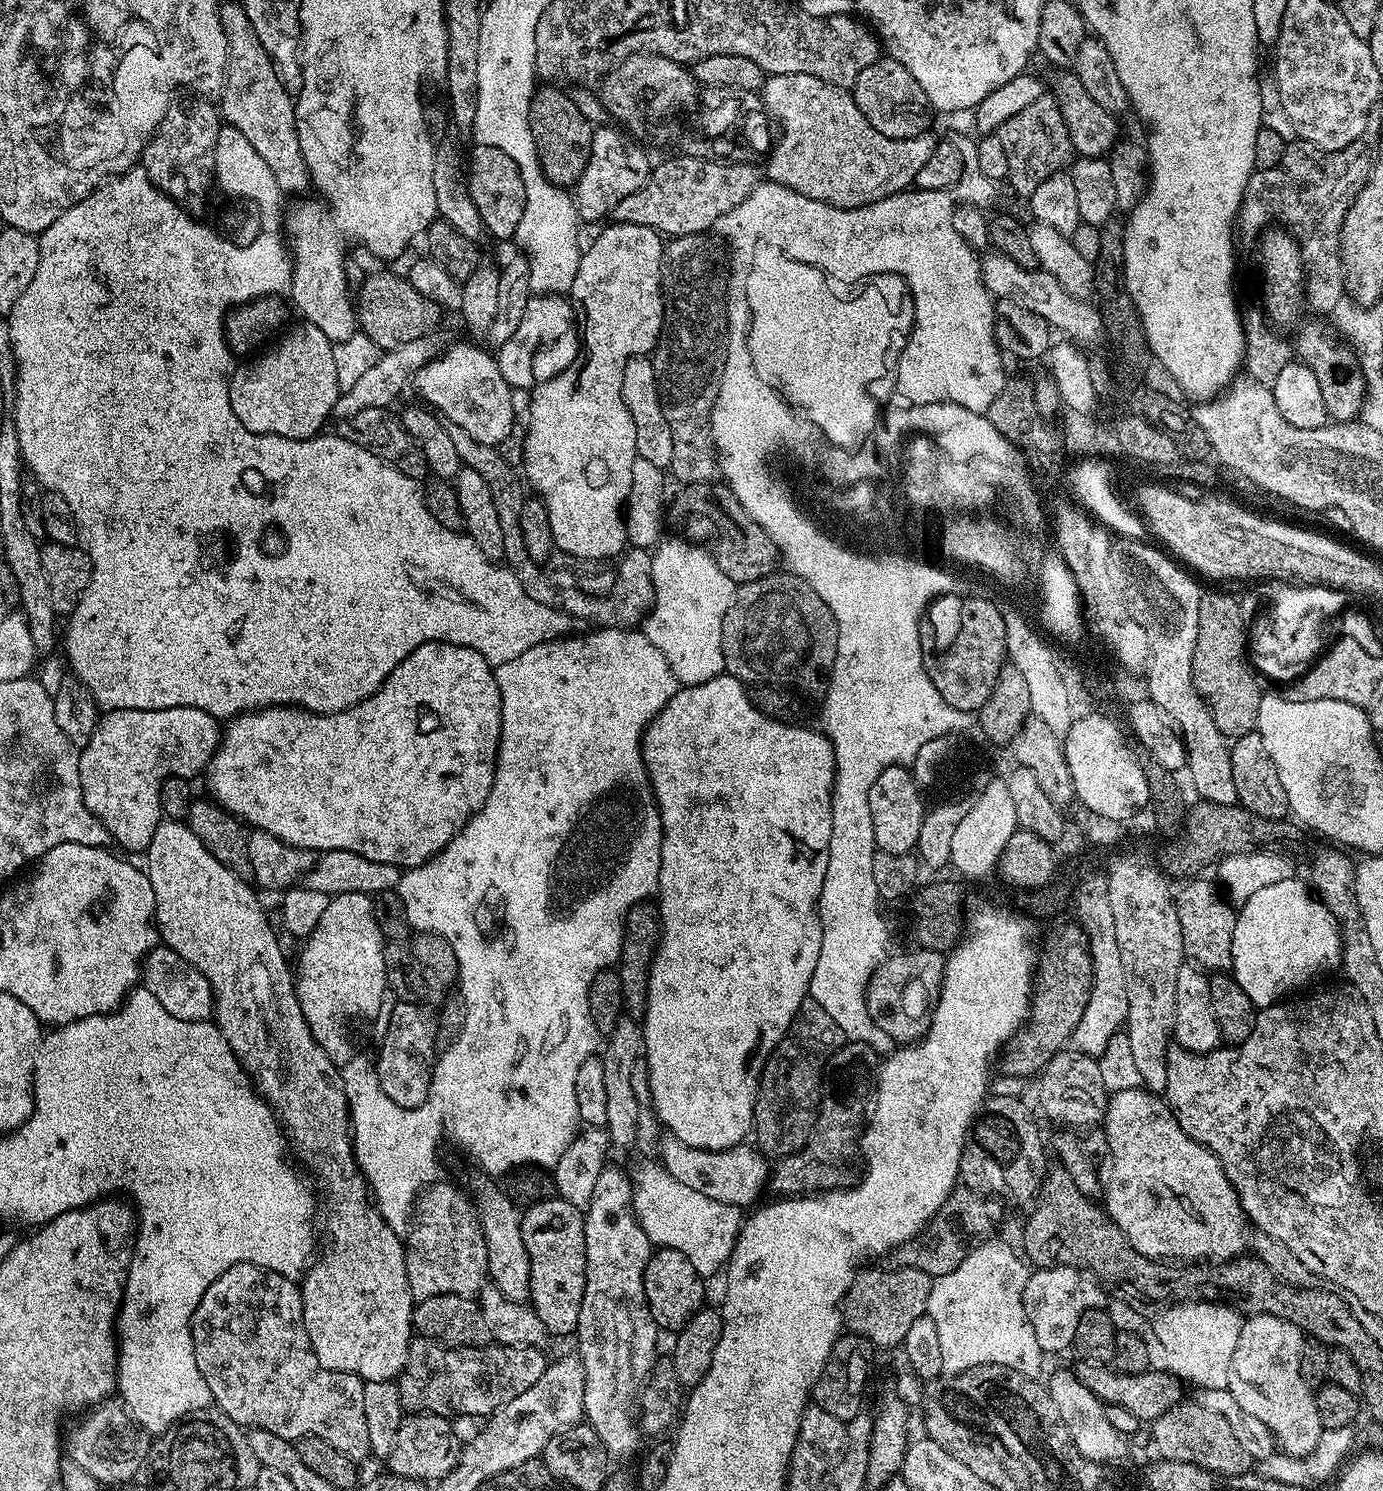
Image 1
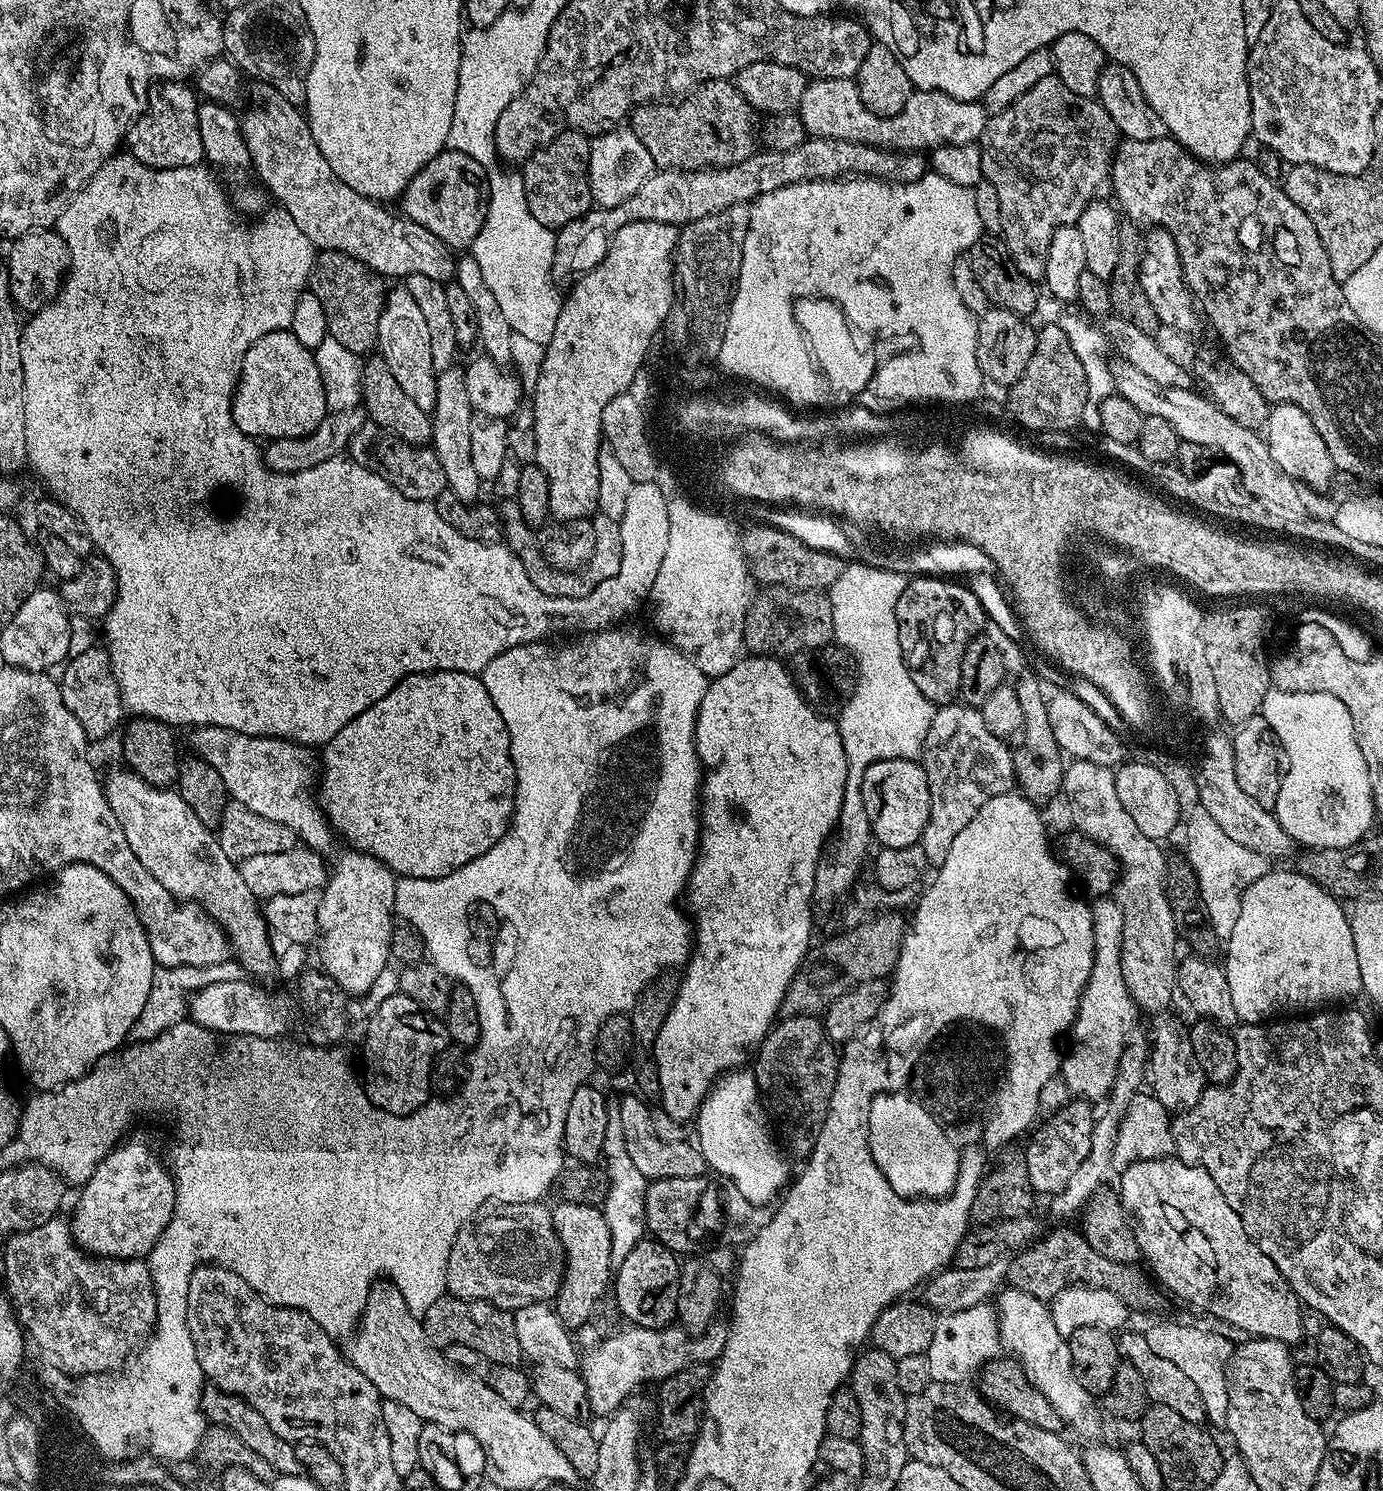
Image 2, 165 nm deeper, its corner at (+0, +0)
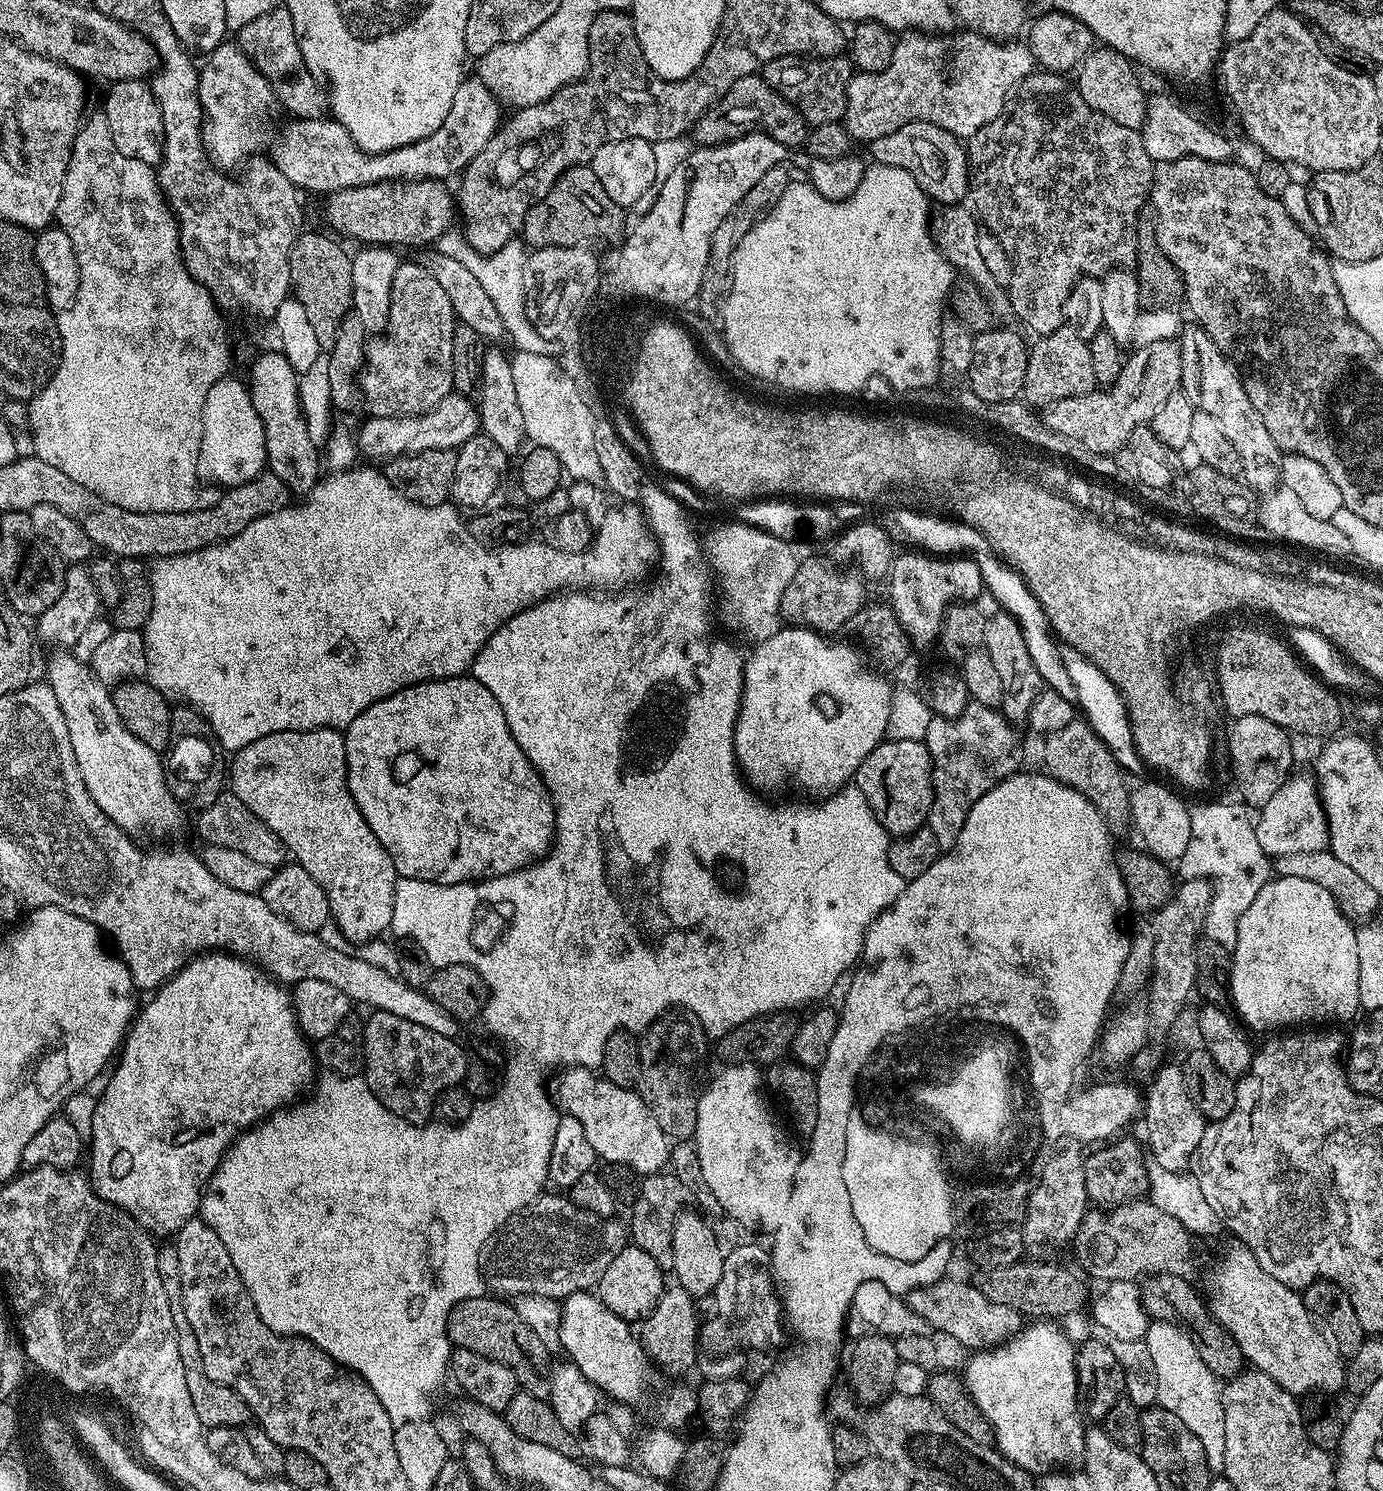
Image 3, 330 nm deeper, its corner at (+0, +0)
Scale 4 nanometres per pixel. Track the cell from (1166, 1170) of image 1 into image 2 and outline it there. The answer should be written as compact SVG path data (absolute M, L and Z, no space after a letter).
M1170 1158L1136 1160L1119 1173L1120 1184L1118 1183L1118 1191L1120 1201L1124 1204L1125 1213L1134 1221L1136 1241L1140 1247L1140 1254L1145 1261L1148 1259L1148 1264L1152 1267L1153 1272L1151 1272L1151 1275L1169 1293L1172 1291L1178 1299L1185 1300L1186 1303L1193 1304L1194 1307L1201 1308L1202 1311L1209 1312L1210 1315L1217 1316L1218 1319L1225 1320L1228 1324L1233 1324L1240 1332L1248 1332L1244 1334L1249 1337L1262 1340L1277 1340L1283 1344L1295 1346L1304 1336L1304 1320L1300 1317L1302 1305L1300 1299L1294 1294L1294 1290L1286 1282L1284 1275L1278 1270L1278 1266L1274 1266L1274 1262L1270 1262L1270 1258L1266 1258L1266 1254L1262 1254L1262 1250L1258 1245L1248 1237L1248 1231L1242 1226L1242 1218L1238 1218L1238 1214L1230 1207L1230 1202L1226 1202L1222 1190L1218 1190L1218 1182L1214 1182L1214 1178L1210 1178L1207 1170L1198 1164L1186 1164L1179 1158L1168 1159Z

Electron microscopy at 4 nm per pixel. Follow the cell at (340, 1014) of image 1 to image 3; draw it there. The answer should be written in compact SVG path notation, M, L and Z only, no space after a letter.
M311 728L301 732L266 734L266 738L250 742L250 746L238 749L231 757L230 792L281 839L295 863L301 864L310 878L322 886L331 919L336 920L348 942L375 940L391 929L398 879L396 867L390 862L390 854L382 850L382 842L374 838L374 830L366 826L366 818L362 818L362 810L358 810L348 789L343 731Z

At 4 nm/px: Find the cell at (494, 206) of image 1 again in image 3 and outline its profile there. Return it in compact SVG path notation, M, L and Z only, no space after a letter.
M387 180L370 186L354 186L346 190L327 193L324 204L324 216L333 228L333 233L341 237L349 236L352 240L361 240L364 246L397 246L416 248L419 244L428 244L436 240L452 224L454 216L454 196L448 193L444 180Z

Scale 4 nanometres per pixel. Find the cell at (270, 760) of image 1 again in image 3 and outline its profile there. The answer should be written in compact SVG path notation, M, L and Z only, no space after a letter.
M471 675L426 680L423 684L400 688L385 700L374 702L369 708L362 710L362 714L358 714L358 718L354 718L354 722L343 729L343 733L348 789L358 810L362 810L362 818L366 818L366 826L374 830L374 838L382 842L382 850L390 854L390 862L394 862L397 877L405 880L429 880L435 884L479 882L517 872L548 855L556 835L556 808L552 804L552 796L536 767L528 761L526 754L522 754L518 742L514 742L510 726L506 726L502 706L498 706L498 698L494 698L494 694L490 694L490 690L482 686L482 682L473 680Z

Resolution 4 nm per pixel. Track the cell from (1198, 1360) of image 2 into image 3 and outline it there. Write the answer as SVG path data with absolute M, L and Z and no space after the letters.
M1152 1320L1143 1338L1146 1350L1150 1350L1150 1362L1154 1362L1154 1374L1158 1382L1156 1404L1170 1410L1190 1429L1190 1434L1202 1442L1202 1450L1208 1463L1208 1471L1220 1474L1224 1471L1226 1458L1226 1422L1222 1410L1221 1381L1198 1358L1198 1350L1194 1350L1194 1342L1178 1326L1170 1322Z

